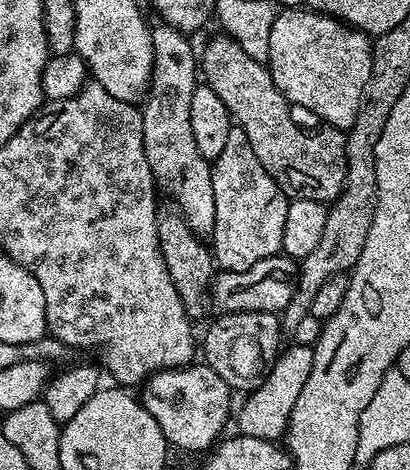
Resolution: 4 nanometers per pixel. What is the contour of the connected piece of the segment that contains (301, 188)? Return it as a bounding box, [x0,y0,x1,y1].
[198,33,347,205]

